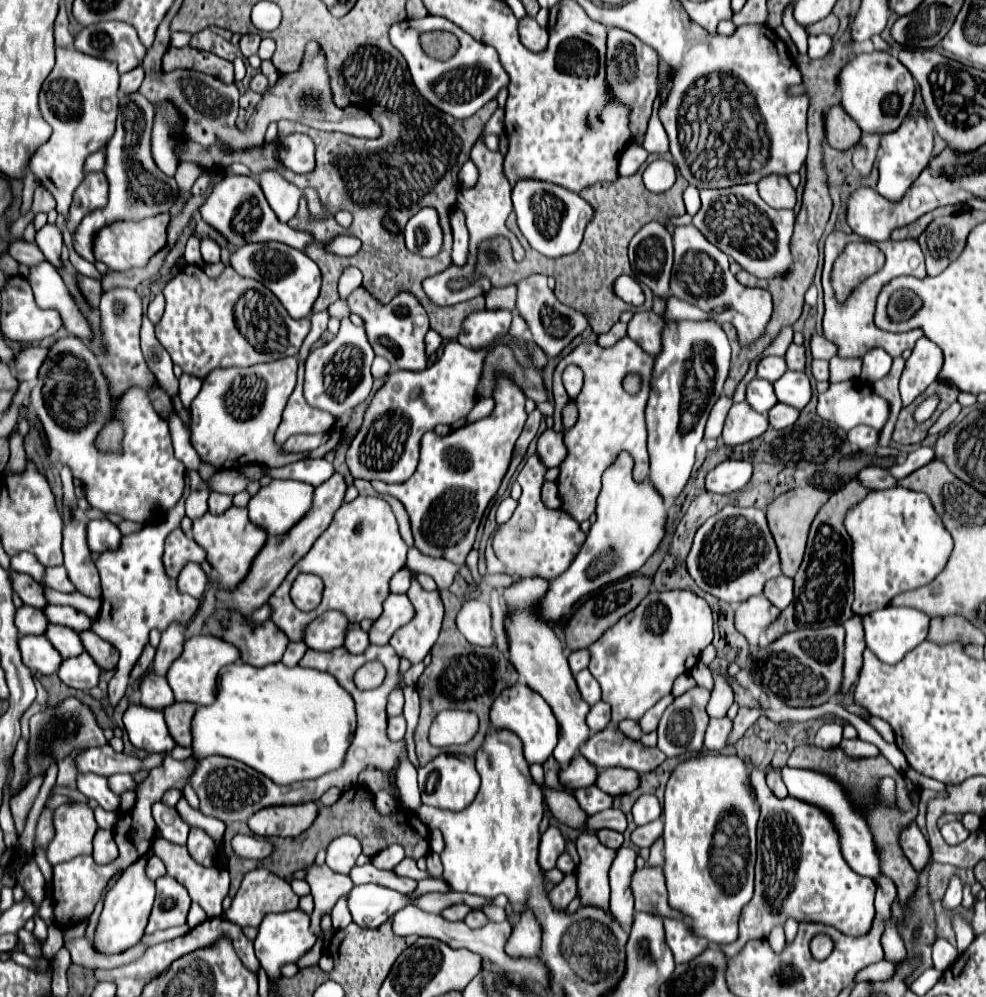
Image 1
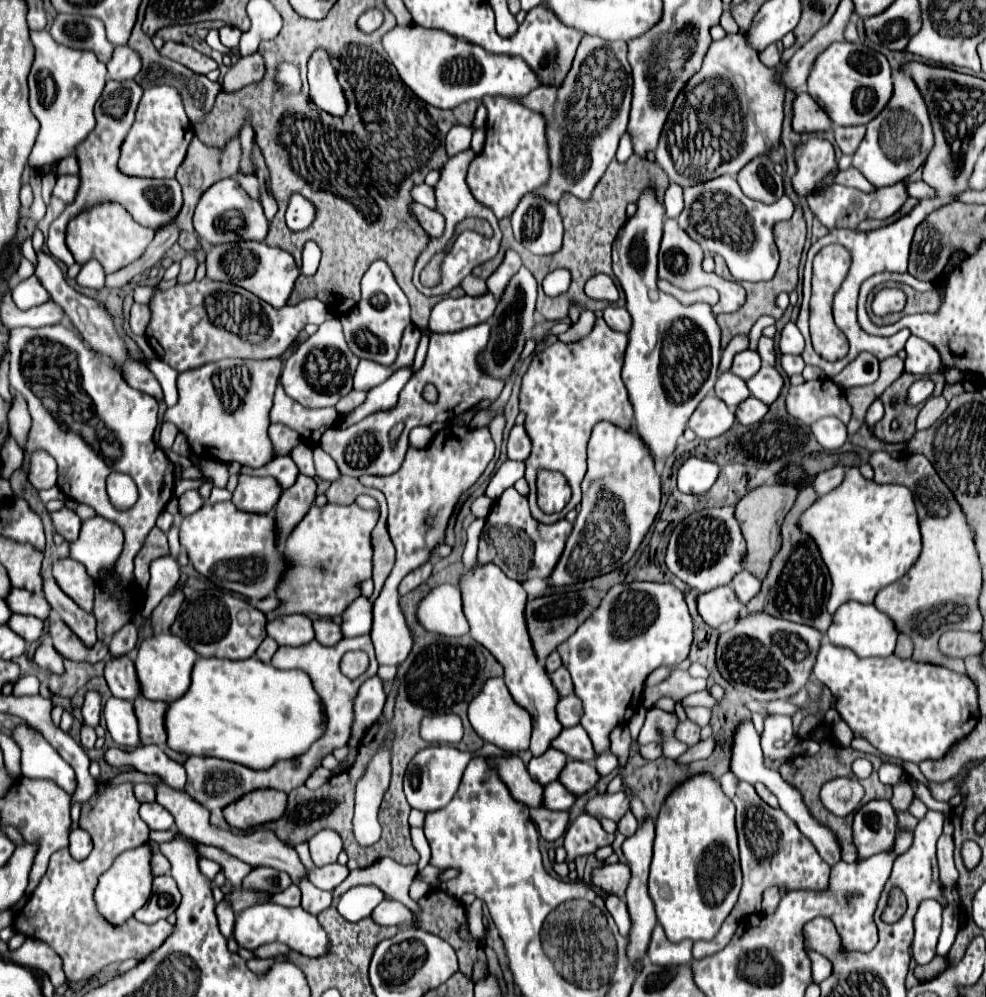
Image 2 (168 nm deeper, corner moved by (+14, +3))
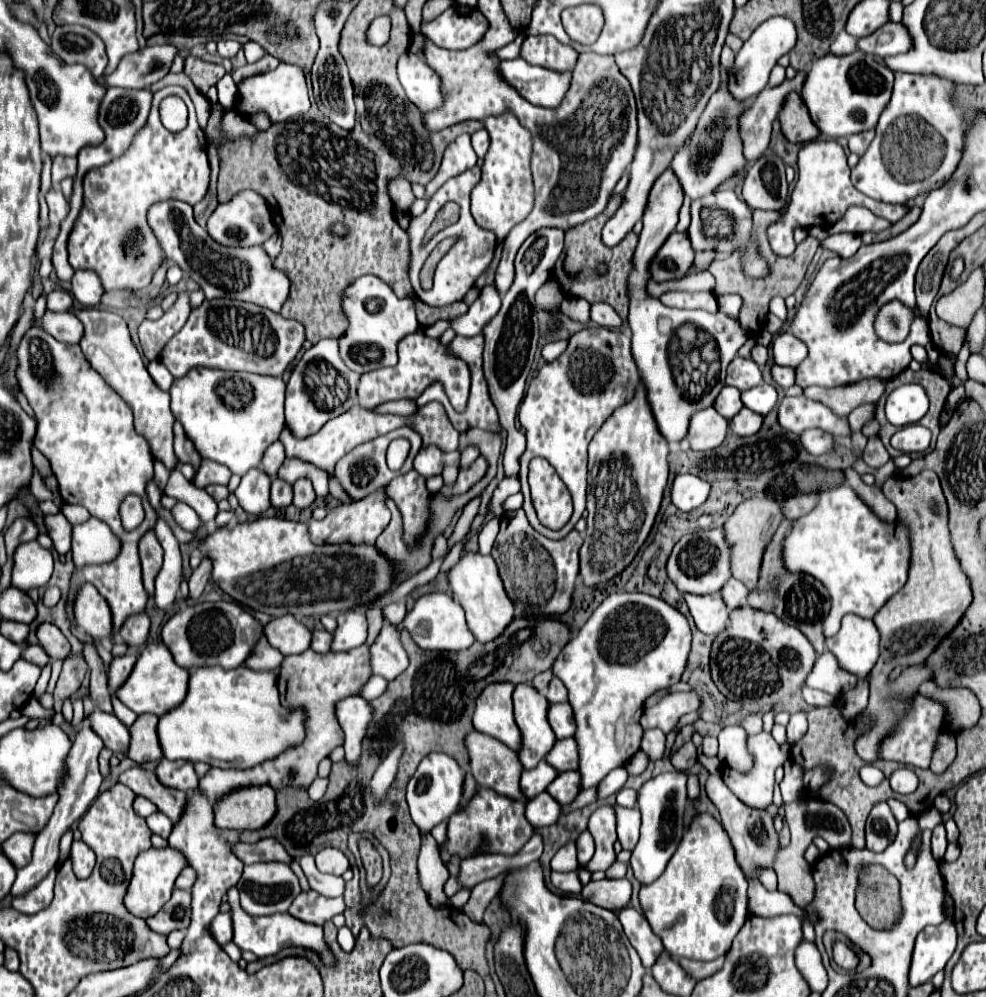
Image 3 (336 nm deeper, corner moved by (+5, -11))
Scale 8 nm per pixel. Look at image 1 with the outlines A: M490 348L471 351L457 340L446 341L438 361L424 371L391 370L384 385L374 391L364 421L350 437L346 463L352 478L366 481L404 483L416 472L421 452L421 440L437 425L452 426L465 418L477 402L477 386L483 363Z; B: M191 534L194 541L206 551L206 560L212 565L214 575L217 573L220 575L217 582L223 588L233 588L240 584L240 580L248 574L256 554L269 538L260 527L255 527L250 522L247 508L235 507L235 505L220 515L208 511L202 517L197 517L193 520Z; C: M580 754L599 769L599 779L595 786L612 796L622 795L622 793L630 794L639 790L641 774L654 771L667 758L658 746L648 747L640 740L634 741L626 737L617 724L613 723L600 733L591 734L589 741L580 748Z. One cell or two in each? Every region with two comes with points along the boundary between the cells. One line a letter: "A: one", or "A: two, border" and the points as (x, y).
A: one
B: one
C: two, border (599, 770), (618, 766), (630, 768), (640, 774)

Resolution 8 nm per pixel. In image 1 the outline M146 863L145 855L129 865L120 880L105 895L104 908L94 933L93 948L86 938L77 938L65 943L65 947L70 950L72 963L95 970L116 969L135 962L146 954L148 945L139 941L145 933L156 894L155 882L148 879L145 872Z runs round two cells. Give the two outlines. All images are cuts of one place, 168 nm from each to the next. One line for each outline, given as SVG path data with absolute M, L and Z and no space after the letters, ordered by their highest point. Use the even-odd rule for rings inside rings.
M146 855L129 865L120 880L108 891L104 899L104 908L94 933L94 952L104 955L117 955L133 945L137 945L145 933L149 915L155 901L155 882L148 879L145 868Z
M86 938L70 940L65 943L65 947L70 950L72 963L95 970L116 969L122 965L128 965L128 963L143 958L146 950L149 949L148 945L139 942L137 945L133 945L131 949L117 955L97 954Z

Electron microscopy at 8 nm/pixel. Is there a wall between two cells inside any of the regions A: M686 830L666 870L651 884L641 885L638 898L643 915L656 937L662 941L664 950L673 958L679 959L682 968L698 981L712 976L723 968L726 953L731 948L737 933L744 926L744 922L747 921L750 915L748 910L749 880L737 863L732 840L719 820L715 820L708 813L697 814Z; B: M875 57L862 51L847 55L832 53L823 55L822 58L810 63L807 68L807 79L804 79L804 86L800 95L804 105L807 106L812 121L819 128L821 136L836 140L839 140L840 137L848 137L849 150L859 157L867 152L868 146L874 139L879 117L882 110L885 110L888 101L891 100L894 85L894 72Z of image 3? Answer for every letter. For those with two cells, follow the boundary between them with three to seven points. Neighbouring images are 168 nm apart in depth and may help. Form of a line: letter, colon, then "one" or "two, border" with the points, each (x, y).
A: two, border (725, 955), (723, 954), (710, 960), (686, 957), (679, 959)
B: two, border (875, 129), (853, 133), (848, 137)

